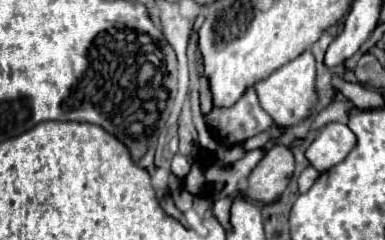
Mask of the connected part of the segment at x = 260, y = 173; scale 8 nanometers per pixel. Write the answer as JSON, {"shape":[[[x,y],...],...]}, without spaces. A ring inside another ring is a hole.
{"shape":[[[274,143],[248,177],[248,199],[274,203],[288,187],[294,173],[294,155],[290,147]]]}

